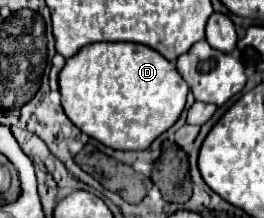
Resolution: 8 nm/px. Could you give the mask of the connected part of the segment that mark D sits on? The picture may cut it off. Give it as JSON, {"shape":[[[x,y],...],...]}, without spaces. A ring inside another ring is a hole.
{"shape":[[[92,43],[82,47],[74,57],[66,59],[64,69],[60,71],[60,93],[68,119],[78,125],[82,133],[112,149],[142,151],[178,121],[186,107],[188,85],[178,69],[150,47],[138,43]]]}

